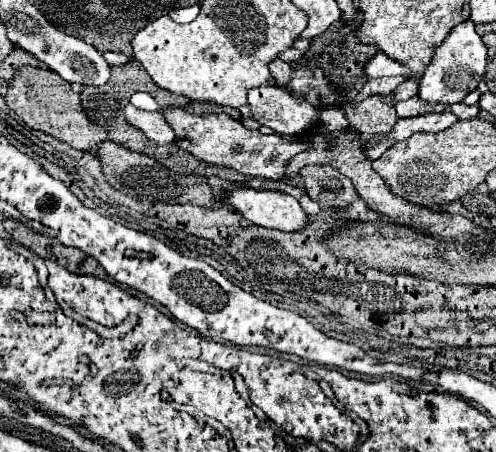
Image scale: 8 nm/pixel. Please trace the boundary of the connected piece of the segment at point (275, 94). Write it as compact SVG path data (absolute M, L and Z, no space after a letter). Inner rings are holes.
M260 85L248 91L252 117L278 135L298 135L318 121L318 107L304 95L278 85Z

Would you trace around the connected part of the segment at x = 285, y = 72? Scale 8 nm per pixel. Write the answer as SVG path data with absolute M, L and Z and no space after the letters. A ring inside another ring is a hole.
M274 59L272 65L270 65L270 73L272 77L276 79L278 85L286 85L288 79L292 79L292 73L294 73L294 65L290 63L284 63L282 59Z

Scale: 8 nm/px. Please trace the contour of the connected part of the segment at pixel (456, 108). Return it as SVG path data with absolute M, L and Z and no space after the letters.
M464 103L450 105L448 111L450 111L452 115L456 115L458 119L474 119L474 117L478 117L478 113L480 113L478 105L472 105L472 107L470 107L470 105L464 105Z

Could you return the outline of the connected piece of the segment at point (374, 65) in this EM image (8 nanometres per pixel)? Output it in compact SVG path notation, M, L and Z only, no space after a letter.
M380 51L366 63L364 71L370 79L390 77L390 75L406 75L406 67L402 67L402 63L396 63L396 59L390 59L386 53L380 53Z

